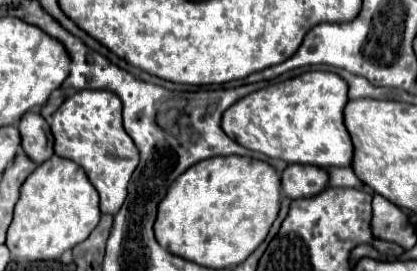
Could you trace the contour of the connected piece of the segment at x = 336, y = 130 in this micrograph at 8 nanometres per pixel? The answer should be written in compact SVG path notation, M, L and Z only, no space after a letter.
M307 71L239 99L223 113L221 127L239 145L267 157L317 167L351 167L353 143L343 123L347 101L347 85L337 73Z

